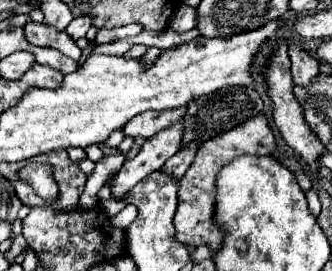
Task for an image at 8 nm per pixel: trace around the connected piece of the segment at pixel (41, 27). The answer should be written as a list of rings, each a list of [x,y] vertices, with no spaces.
[[[29,21],[23,31],[25,31],[27,41],[33,45],[53,47],[57,51],[63,51],[67,57],[71,57],[75,61],[81,59],[81,49],[63,31],[57,31],[45,23],[33,23],[33,21]]]

